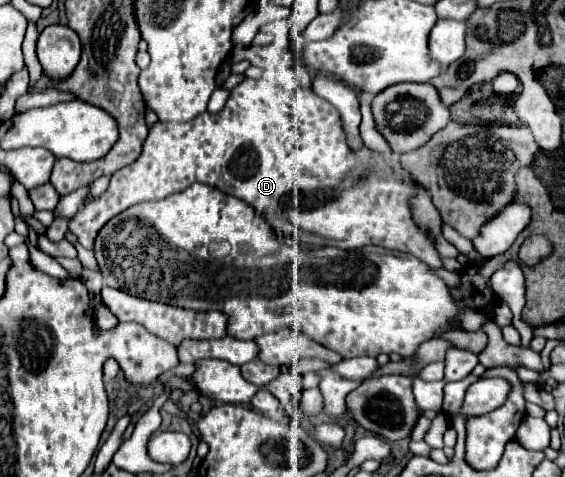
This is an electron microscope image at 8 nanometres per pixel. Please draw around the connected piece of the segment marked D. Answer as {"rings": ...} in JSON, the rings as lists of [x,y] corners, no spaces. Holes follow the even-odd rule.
{"rings":[[[243,78],[243,82],[231,90],[221,114],[203,112],[197,118],[181,124],[157,122],[149,130],[141,156],[111,176],[111,184],[103,196],[85,202],[83,212],[77,212],[71,218],[73,222],[69,222],[69,230],[83,247],[92,250],[99,230],[113,216],[121,214],[137,202],[161,200],[169,194],[181,192],[195,182],[209,184],[229,196],[247,202],[249,206],[257,208],[261,216],[273,216],[273,226],[281,232],[291,234],[301,246],[317,244],[349,250],[375,244],[387,250],[409,252],[431,268],[441,268],[439,254],[435,252],[429,236],[411,220],[407,202],[413,192],[409,186],[411,182],[395,174],[379,154],[367,148],[351,152],[345,144],[339,112],[327,100],[321,100],[313,90],[299,88],[297,92],[285,96],[281,88],[265,80],[251,78]],[[267,152],[273,156],[271,166],[267,166]]]}

